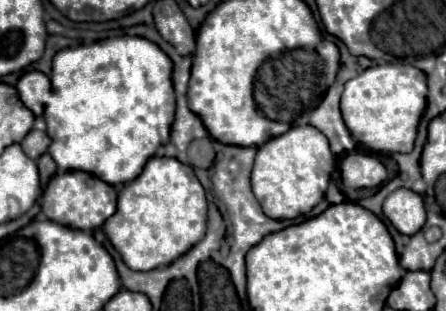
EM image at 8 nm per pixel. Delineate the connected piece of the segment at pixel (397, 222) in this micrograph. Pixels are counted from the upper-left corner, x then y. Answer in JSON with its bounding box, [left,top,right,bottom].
[382,189,426,235]

